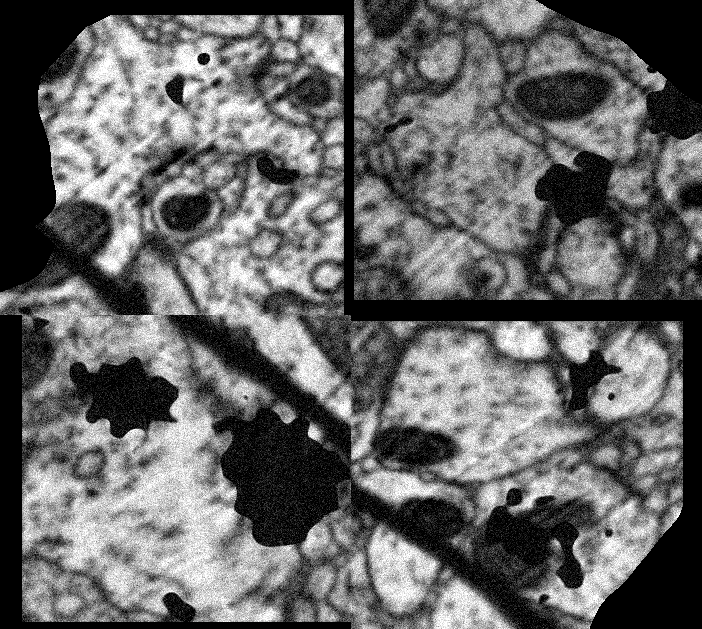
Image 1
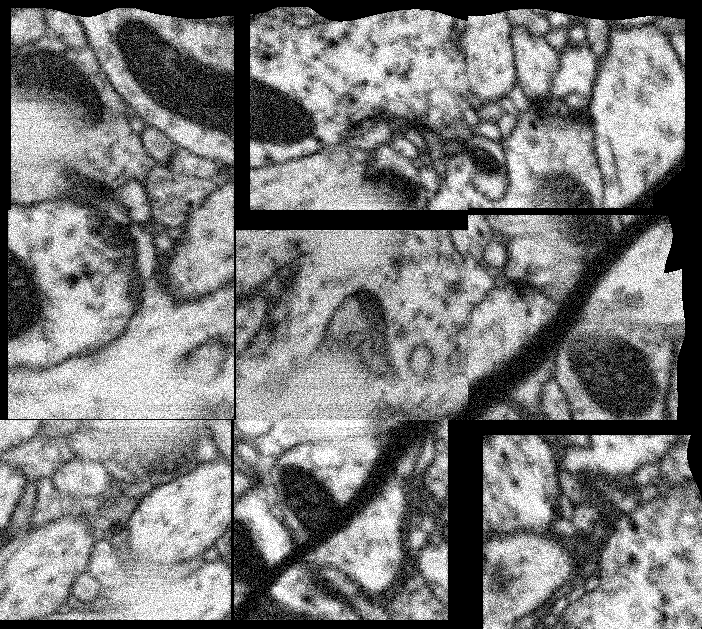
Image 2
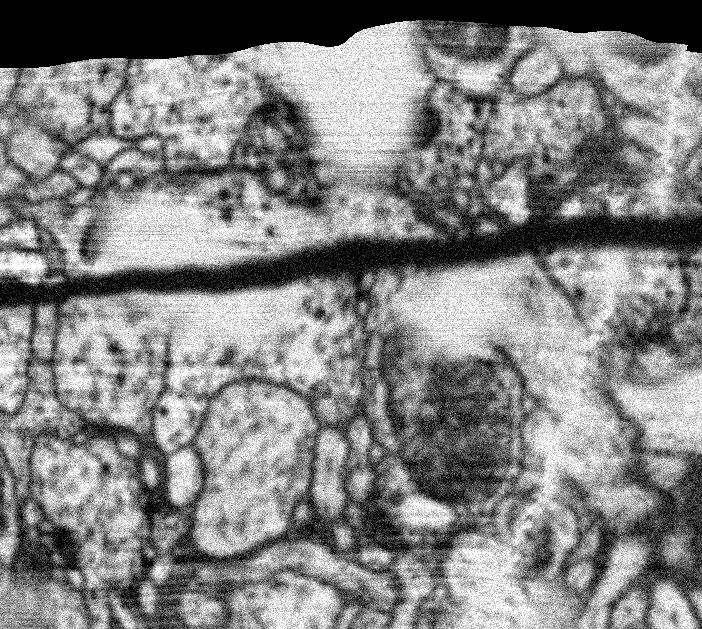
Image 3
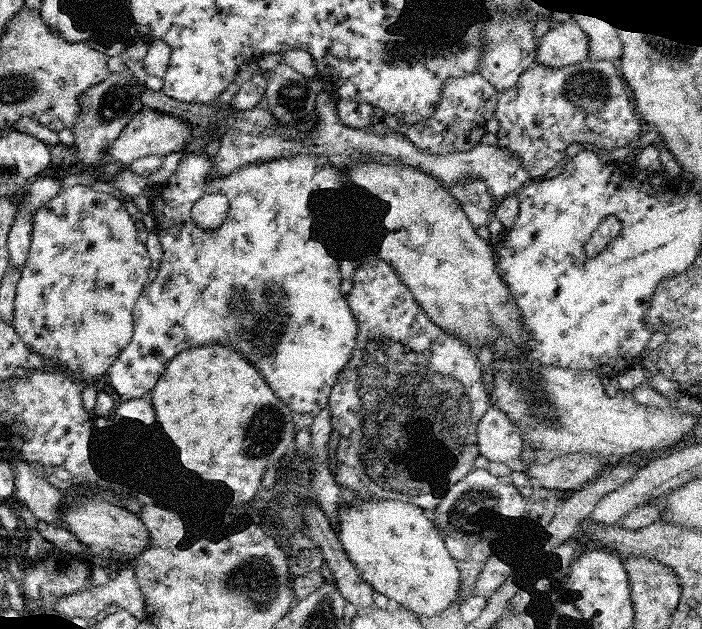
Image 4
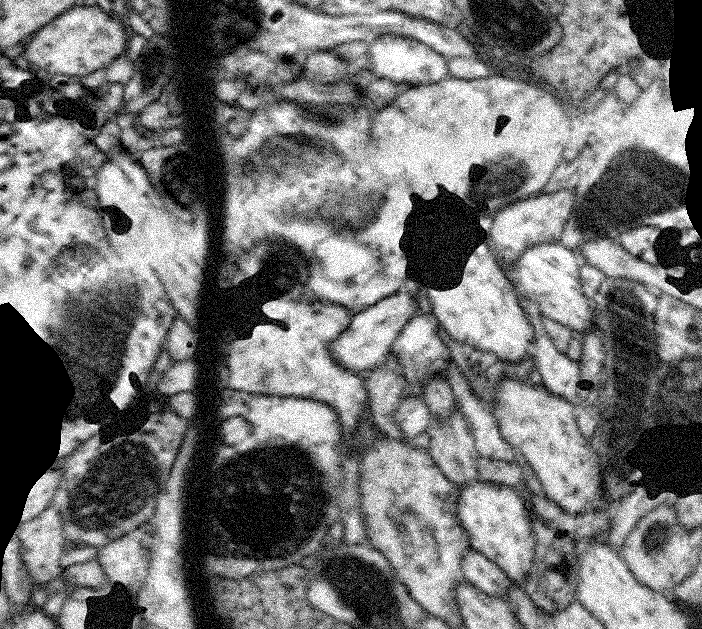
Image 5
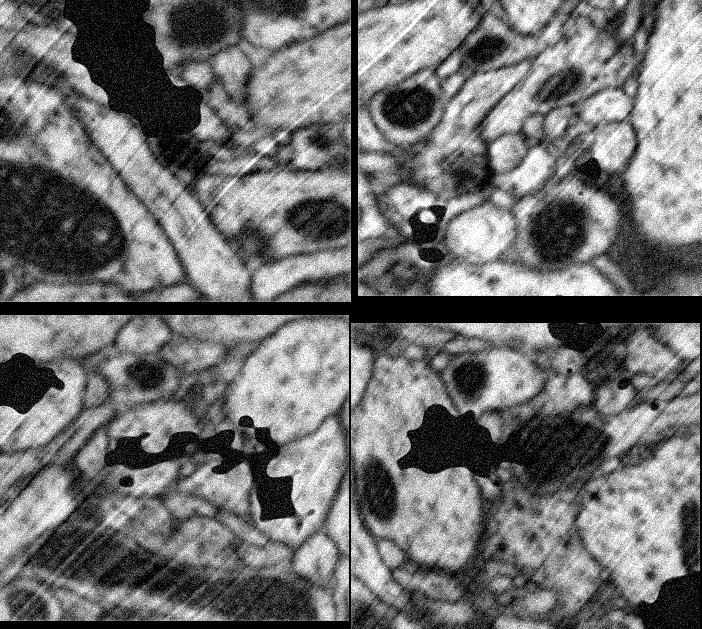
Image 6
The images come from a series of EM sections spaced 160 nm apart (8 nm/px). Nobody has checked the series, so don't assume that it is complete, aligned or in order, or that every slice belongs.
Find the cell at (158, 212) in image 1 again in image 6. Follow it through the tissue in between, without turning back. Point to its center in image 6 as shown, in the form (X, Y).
(406, 113)

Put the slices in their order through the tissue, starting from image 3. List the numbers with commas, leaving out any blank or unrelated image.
3, 4, 1, 2, 5, 6

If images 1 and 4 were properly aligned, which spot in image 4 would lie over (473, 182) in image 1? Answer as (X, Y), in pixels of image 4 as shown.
(97, 284)

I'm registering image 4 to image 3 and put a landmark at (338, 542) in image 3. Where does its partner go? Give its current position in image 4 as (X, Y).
(288, 511)

